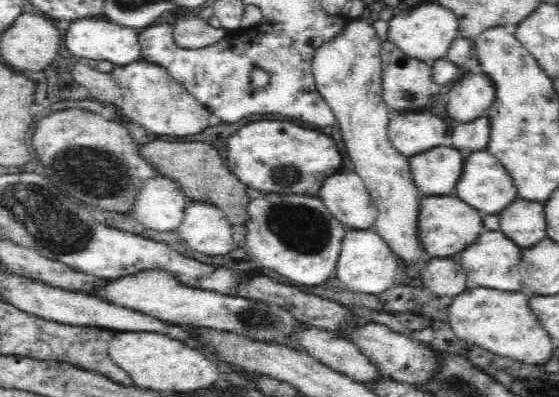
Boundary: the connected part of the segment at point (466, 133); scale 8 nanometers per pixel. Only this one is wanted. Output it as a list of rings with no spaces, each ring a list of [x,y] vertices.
[[[486,116],[465,124],[458,124],[450,133],[450,146],[458,151],[464,149],[468,153],[482,151],[486,149],[489,142],[489,129],[490,122]]]

